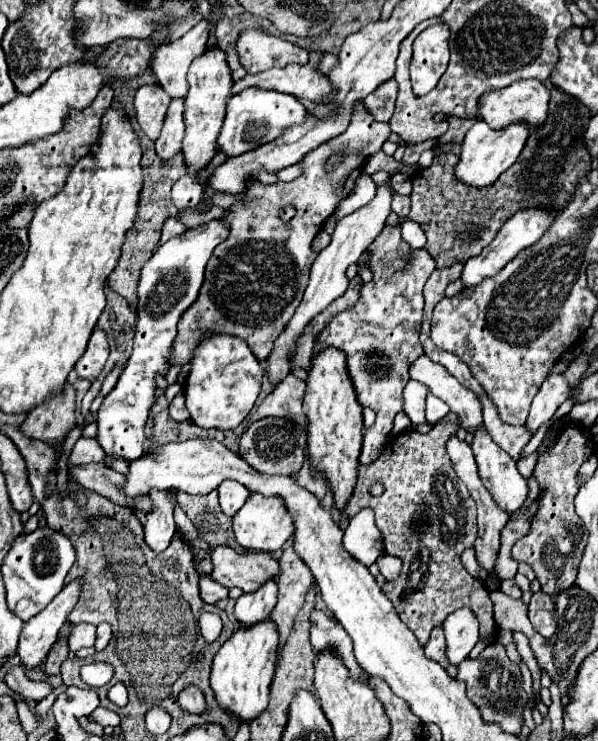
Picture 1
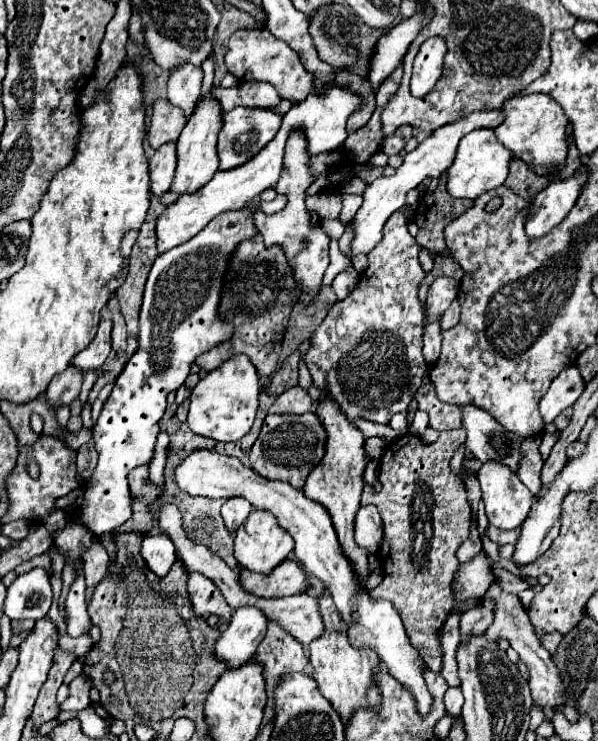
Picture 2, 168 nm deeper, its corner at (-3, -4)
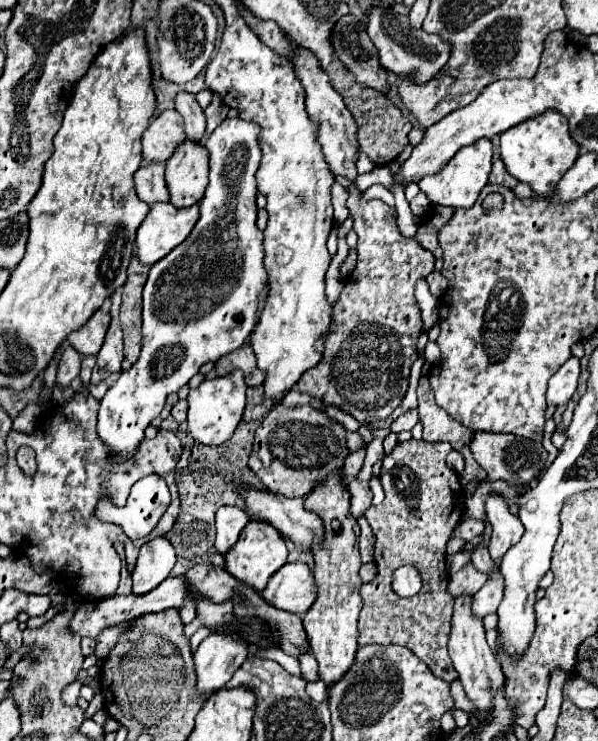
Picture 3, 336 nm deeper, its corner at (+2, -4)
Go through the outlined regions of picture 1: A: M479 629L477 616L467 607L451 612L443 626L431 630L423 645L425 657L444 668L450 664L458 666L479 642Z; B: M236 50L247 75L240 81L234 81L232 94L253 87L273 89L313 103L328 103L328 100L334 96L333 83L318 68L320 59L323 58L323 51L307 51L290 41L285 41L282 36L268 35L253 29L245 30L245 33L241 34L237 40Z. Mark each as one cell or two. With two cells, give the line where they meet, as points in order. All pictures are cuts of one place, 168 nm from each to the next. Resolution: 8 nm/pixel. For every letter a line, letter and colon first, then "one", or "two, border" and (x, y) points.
A: two, border (442, 626), (445, 638), (444, 655), (449, 664)
B: two, border (308, 51), (308, 58), (302, 64), (290, 63), (247, 74)

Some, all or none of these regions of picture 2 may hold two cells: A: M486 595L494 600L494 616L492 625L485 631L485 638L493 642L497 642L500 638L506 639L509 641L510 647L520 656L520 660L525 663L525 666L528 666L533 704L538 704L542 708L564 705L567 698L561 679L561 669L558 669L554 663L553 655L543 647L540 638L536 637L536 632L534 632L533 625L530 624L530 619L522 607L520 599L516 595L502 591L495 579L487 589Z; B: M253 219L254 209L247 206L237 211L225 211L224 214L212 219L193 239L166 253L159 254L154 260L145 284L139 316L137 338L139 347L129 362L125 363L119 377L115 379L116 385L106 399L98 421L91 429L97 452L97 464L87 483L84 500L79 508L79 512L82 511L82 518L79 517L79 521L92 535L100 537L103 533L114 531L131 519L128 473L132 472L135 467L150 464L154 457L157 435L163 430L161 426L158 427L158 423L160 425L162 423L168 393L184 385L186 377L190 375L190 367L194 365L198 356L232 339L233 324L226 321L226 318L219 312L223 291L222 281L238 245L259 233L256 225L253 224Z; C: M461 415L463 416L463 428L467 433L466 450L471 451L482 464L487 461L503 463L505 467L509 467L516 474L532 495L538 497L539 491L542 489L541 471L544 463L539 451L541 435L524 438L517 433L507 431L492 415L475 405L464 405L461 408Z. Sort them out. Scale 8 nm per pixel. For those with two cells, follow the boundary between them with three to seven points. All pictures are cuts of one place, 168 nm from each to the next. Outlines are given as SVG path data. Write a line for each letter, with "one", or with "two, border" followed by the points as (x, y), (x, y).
A: one
B: one
C: two, border (525, 438), (522, 441), (523, 455), (515, 473)

